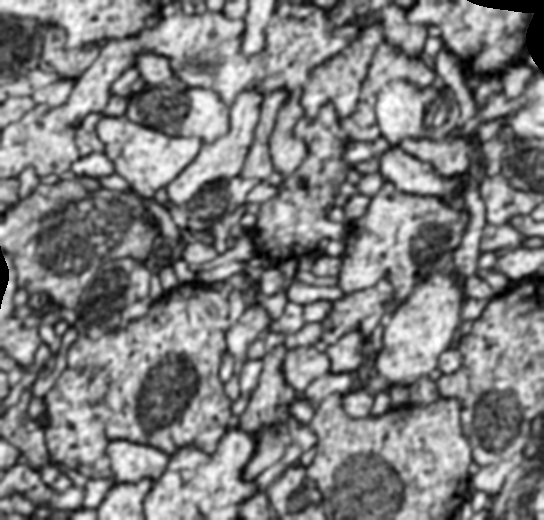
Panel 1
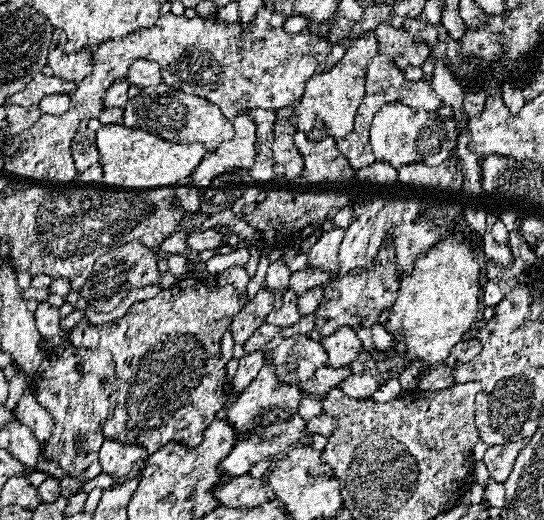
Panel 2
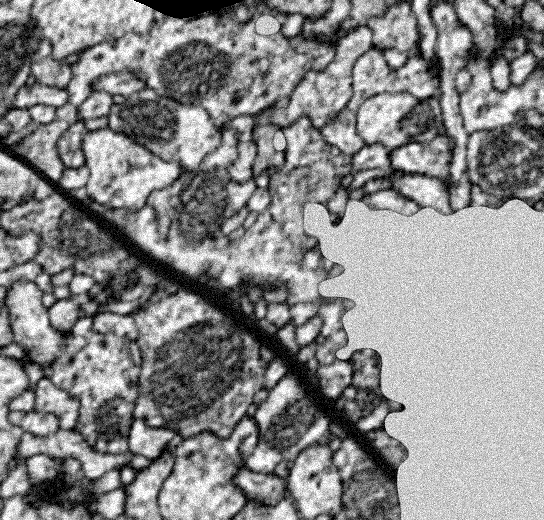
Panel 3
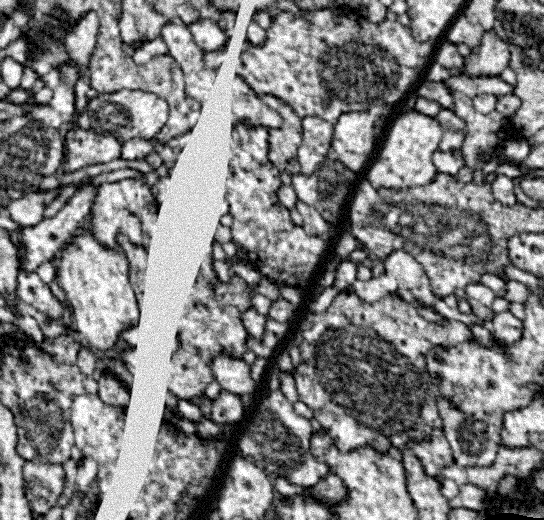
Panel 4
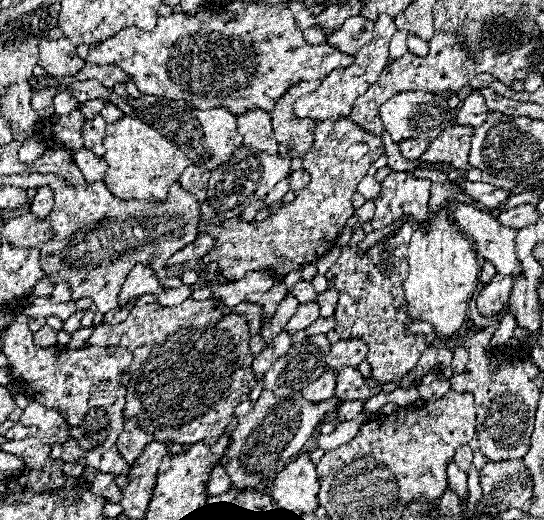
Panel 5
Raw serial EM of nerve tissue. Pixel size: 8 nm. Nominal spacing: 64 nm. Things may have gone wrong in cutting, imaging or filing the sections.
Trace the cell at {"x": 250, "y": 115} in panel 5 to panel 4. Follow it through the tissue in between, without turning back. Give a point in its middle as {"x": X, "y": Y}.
{"x": 316, "y": 135}

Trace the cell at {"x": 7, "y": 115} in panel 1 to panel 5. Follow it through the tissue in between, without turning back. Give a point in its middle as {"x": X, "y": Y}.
{"x": 42, "y": 103}

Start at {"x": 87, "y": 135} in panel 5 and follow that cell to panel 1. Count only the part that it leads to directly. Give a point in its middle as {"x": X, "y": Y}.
{"x": 87, "y": 140}

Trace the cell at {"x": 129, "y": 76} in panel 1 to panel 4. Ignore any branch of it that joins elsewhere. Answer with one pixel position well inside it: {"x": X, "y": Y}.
{"x": 432, "y": 91}

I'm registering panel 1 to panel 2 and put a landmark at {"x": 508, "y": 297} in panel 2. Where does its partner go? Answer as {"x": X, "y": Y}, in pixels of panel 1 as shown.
{"x": 488, "y": 312}

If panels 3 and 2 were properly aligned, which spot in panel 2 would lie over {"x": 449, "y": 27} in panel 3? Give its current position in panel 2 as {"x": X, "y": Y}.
{"x": 463, "y": 44}

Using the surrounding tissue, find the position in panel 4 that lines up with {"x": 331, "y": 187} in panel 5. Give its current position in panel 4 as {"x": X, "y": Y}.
{"x": 250, "y": 203}

